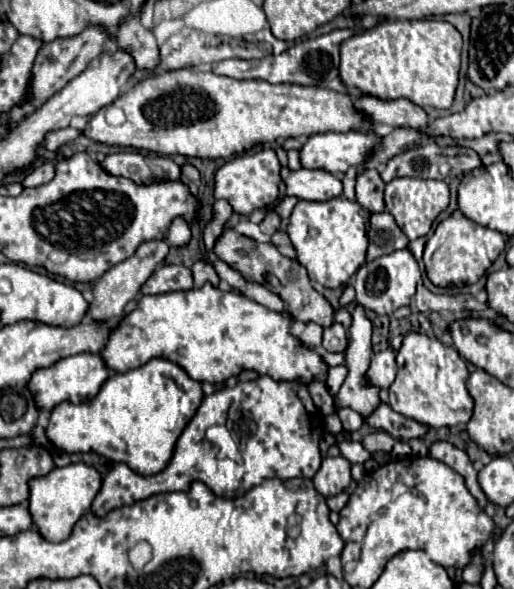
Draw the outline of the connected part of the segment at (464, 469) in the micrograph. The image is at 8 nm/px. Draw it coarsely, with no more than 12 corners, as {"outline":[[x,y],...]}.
{"outline":[[448,442],[430,446],[436,460],[450,466],[464,478],[466,488],[486,508],[472,462],[464,450]]}

